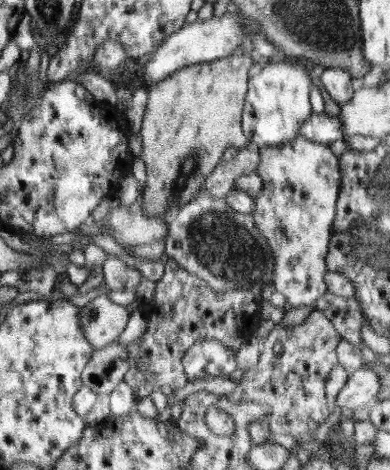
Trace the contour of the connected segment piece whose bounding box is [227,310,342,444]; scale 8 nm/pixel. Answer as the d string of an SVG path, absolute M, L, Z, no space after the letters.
M313 310L301 324L274 326L261 344L260 360L256 366L245 372L234 391L227 395L234 406L246 400L270 408L266 417L248 423L253 444L259 444L271 434L298 438L300 434L316 431L318 424L326 422L330 410L326 406L324 380L338 362L337 346L341 339L337 327L318 310Z

